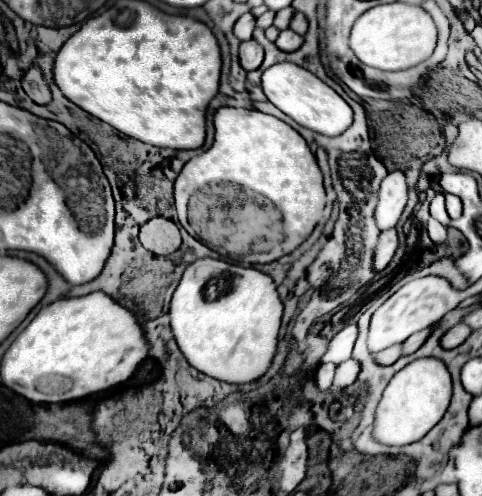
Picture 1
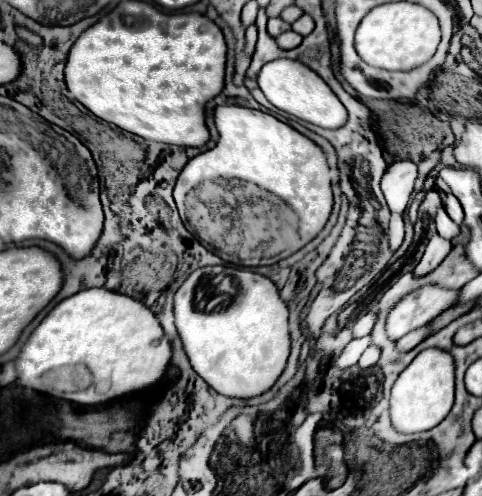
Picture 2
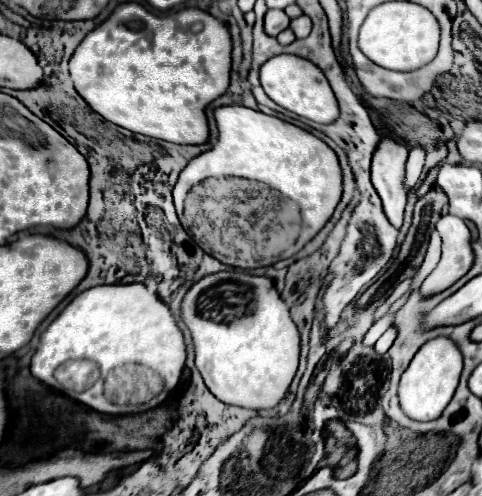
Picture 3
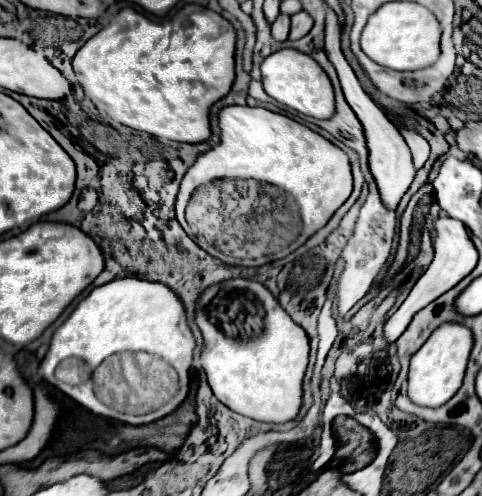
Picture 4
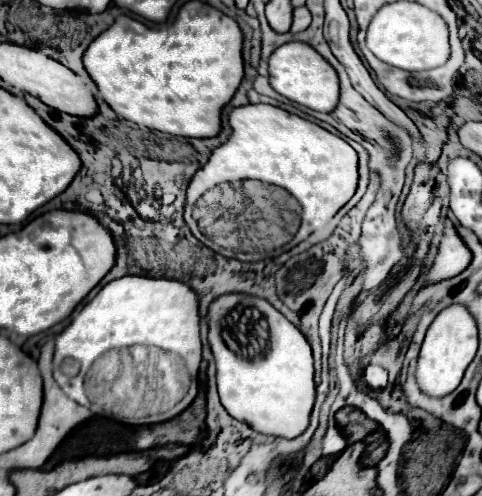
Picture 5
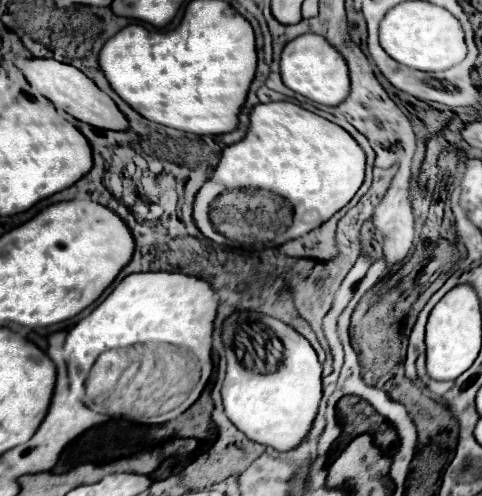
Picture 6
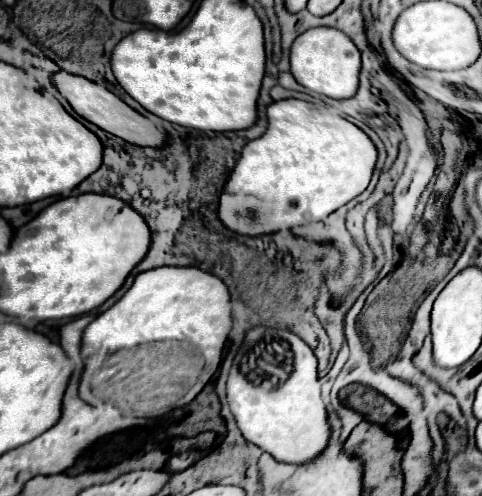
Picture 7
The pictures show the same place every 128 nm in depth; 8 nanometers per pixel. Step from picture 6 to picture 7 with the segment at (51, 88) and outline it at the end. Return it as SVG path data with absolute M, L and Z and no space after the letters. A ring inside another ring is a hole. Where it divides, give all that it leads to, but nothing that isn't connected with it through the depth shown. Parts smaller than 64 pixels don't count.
M70 72L52 74L52 84L68 100L68 104L72 106L72 110L78 116L82 116L88 122L96 124L104 132L110 132L110 134L114 134L114 136L118 136L118 138L122 138L122 140L126 140L130 144L138 144L138 146L164 144L164 132L160 128L156 128L154 122L150 122L148 118L140 116L136 110L126 106L118 96L114 96L104 86L100 86L100 84L96 84L92 80L84 80L84 76L76 76L76 74L70 74Z

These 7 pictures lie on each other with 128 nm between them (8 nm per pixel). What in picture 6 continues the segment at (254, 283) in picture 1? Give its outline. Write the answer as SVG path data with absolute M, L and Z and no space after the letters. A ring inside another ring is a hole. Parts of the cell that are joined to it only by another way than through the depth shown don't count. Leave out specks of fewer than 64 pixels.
M240 310L228 316L222 324L222 342L228 362L222 402L232 424L250 440L280 452L300 444L322 398L322 364L310 342L278 318L254 310Z

